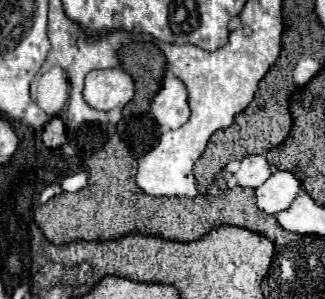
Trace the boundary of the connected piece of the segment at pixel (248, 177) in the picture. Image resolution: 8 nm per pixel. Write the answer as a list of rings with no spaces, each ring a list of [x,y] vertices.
[[[245,156],[241,160],[233,160],[227,164],[225,170],[231,173],[227,180],[229,188],[237,185],[259,188],[271,176],[271,166],[263,156]]]

